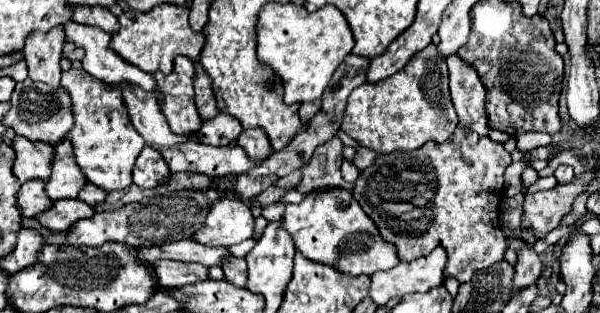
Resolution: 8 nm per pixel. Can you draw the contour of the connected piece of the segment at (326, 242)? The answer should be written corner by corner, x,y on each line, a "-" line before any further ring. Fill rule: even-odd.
323,189
309,193
299,205
287,205
283,227
291,233
295,247
311,261
337,267
349,275
373,275
381,269
391,269
399,263
397,247
385,243
373,219
361,211
349,189

